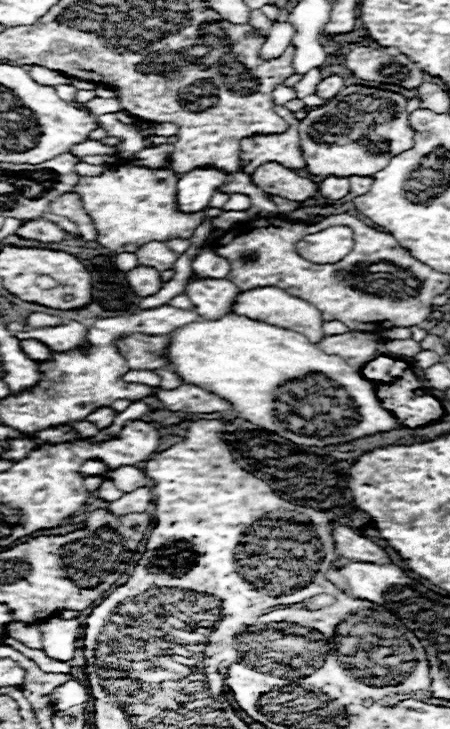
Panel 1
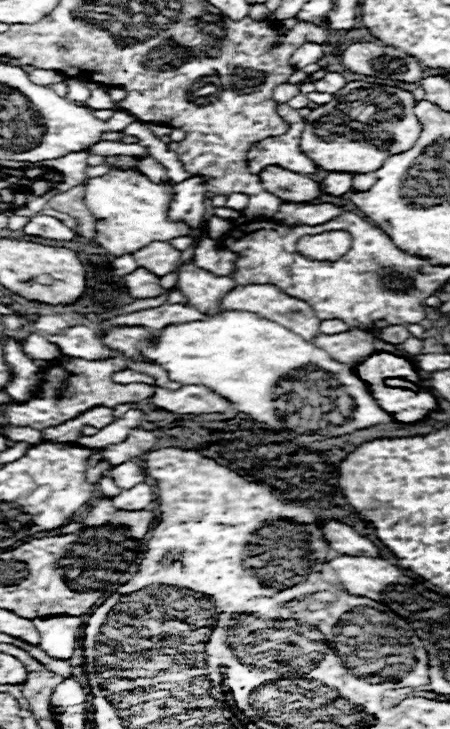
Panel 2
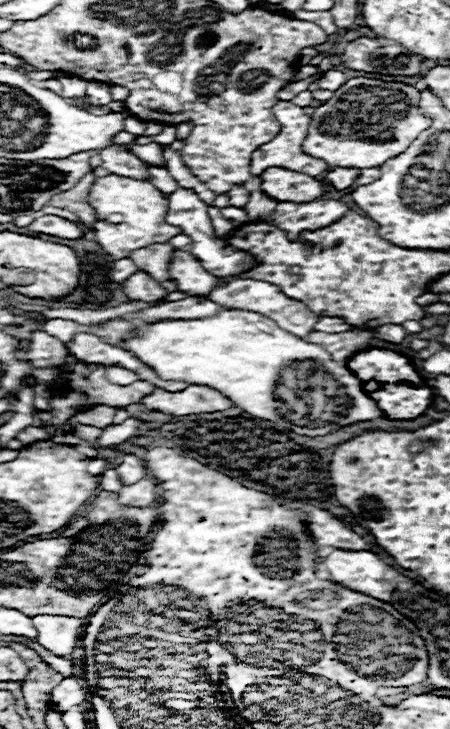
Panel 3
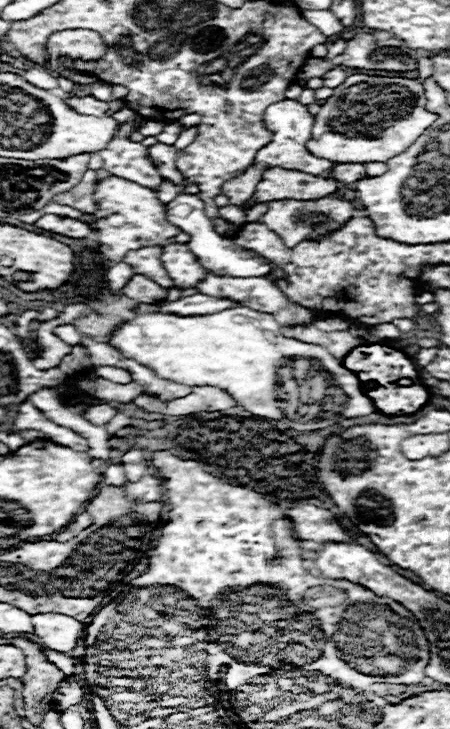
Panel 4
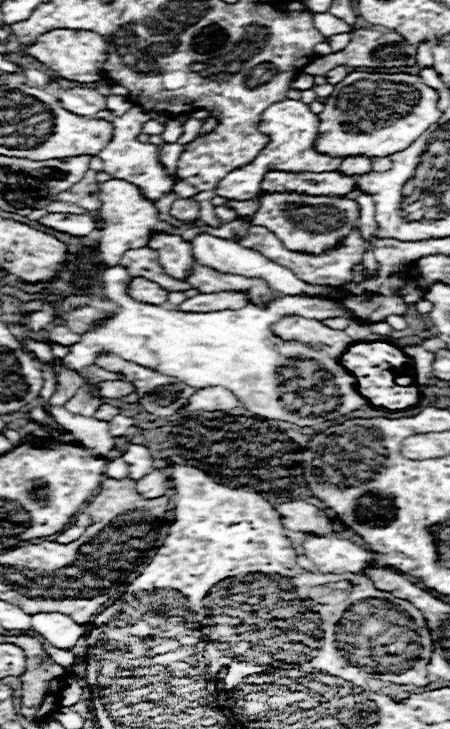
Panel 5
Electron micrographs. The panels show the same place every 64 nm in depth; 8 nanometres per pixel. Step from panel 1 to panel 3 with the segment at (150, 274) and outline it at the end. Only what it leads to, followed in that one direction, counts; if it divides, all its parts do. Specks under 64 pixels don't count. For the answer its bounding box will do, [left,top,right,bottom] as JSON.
[124,272,168,302]

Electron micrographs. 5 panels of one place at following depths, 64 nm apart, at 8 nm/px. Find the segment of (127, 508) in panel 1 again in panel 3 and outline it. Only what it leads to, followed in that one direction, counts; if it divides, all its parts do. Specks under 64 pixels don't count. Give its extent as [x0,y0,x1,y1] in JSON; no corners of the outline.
[120,478,158,506]

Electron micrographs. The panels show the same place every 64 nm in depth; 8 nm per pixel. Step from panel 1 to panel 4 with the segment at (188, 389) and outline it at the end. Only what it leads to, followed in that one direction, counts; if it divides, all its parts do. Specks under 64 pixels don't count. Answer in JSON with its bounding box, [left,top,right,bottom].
[132,386,236,416]

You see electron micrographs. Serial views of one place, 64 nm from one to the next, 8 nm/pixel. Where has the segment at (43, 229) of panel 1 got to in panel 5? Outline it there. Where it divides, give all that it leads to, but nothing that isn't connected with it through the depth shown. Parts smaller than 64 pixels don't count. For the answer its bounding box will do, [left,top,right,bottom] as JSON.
[38,214,100,236]

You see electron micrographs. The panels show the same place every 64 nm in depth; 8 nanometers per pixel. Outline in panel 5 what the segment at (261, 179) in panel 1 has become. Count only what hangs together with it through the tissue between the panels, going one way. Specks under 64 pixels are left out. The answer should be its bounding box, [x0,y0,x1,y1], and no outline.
[226,172,356,218]

